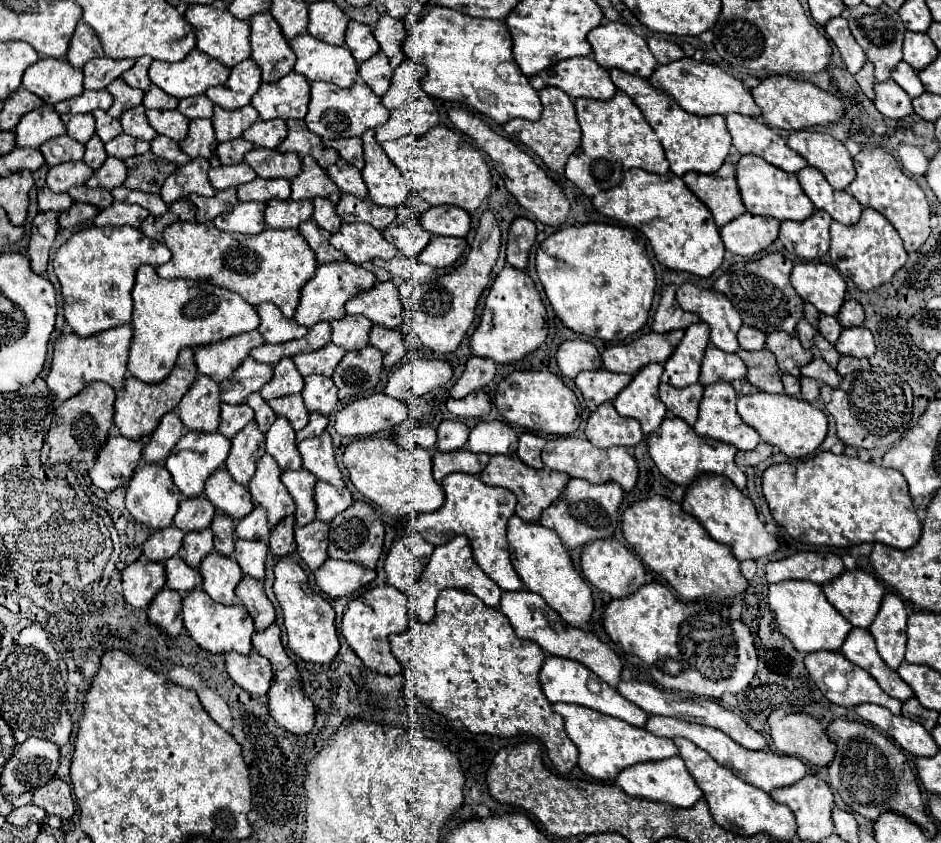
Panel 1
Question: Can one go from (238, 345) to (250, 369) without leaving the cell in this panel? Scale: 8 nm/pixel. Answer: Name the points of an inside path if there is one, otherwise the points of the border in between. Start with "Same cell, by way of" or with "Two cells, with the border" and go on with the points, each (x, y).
Two cells, with the border (219, 384), (224, 379), (229, 379), (232, 373), (240, 366), (240, 363), (243, 363), (244, 359), (250, 356)

